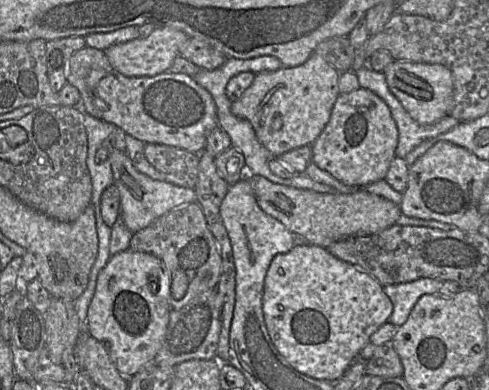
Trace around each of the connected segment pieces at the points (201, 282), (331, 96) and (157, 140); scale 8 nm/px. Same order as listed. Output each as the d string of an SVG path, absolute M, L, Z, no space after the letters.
M197 202L177 207L157 218L148 227L133 233L129 248L160 258L172 272L183 271L188 277L188 290L179 300L168 301L171 309L184 307L196 295L216 289L222 274L222 257L217 241L210 231L202 208Z
M314 52L299 66L283 66L276 71L255 74L251 85L237 100L231 102L231 112L251 123L259 142L272 157L279 157L302 146L311 146L328 123L334 103L340 95L338 88L340 74L338 70Z
M88 46L71 56L64 72L67 83L79 90L85 113L115 124L145 144L165 144L200 154L209 133L218 127L211 94L187 74L167 71L152 77L127 77L111 66L103 50Z

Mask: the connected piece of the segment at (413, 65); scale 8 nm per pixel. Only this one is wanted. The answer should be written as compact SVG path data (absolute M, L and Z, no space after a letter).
M393 61L383 71L390 91L411 117L421 125L431 125L446 115L453 106L454 83L450 69L443 64Z

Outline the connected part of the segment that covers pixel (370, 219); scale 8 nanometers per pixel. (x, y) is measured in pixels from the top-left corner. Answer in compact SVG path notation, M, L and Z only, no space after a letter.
M253 175L249 181L264 212L284 224L295 236L301 236L306 243L324 248L347 237L378 233L395 225L402 215L397 204L366 191L318 193L276 184L261 175Z

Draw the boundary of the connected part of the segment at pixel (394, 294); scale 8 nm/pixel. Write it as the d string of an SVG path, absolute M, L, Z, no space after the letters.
M420 278L411 282L383 286L385 294L393 304L389 322L397 328L403 325L421 296L439 294L444 281L433 278Z

